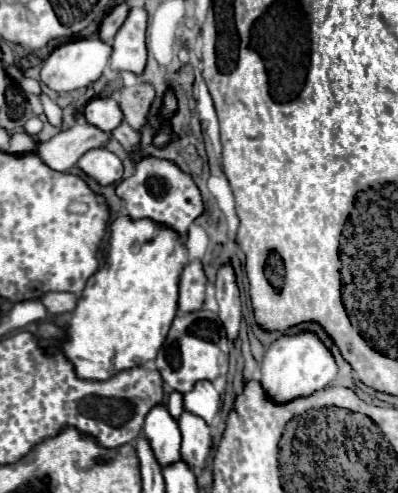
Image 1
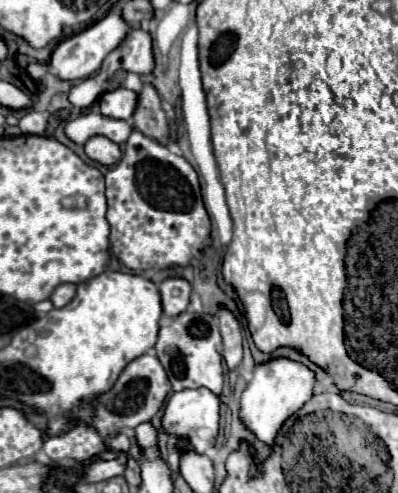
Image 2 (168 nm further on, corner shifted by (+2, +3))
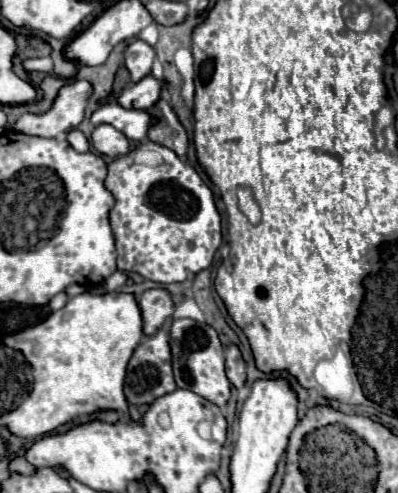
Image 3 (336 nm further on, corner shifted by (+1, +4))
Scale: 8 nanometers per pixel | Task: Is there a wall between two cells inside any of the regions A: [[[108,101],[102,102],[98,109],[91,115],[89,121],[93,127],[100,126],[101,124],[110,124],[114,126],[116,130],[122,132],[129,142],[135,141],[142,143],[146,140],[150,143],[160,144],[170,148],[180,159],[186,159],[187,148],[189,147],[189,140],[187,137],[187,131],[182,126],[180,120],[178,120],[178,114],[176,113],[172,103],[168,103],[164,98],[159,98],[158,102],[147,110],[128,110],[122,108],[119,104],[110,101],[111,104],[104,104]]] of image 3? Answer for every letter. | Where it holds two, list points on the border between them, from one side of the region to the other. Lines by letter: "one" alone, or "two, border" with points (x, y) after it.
A: two, border (147, 111), (153, 119), (153, 122), (147, 129), (147, 139)

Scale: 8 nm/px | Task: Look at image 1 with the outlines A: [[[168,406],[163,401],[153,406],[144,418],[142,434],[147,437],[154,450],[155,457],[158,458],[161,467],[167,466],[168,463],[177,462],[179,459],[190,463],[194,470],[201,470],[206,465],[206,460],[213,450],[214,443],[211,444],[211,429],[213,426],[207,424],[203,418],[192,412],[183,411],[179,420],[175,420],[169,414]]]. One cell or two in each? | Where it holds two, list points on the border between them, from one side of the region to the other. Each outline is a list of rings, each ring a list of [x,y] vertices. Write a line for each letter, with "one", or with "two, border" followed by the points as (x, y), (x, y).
A: two, border (178, 420), (181, 437), (179, 447), (181, 458)

